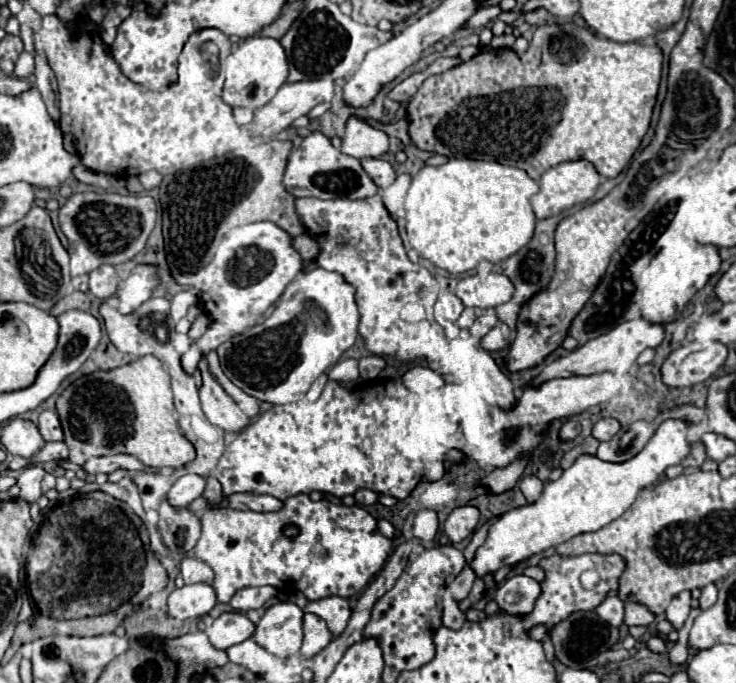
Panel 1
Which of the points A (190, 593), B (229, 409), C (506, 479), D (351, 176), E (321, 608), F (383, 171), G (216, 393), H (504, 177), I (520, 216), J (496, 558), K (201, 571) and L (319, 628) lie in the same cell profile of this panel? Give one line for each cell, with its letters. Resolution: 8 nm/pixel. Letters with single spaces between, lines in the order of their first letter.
A
B G
C
D
E
F
H I
J
K
L

